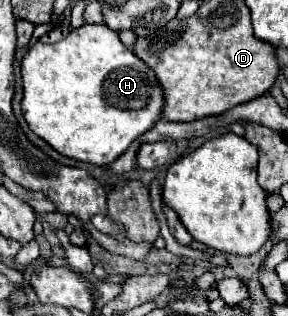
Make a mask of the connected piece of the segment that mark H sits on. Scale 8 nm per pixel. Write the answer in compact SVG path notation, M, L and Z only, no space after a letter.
M83 24L81 28L75 28L67 34L67 38L63 38L61 42L57 44L41 44L37 42L35 46L29 48L29 52L25 54L23 62L21 62L21 74L23 74L23 102L21 102L21 108L23 108L23 116L29 124L29 128L41 136L45 142L49 142L57 152L69 156L69 158L77 158L81 162L89 162L89 164L97 164L97 166L109 166L111 162L115 162L141 134L145 134L147 130L153 128L153 124L159 120L161 112L163 112L163 106L165 106L165 92L163 92L163 86L161 82L155 78L155 72L141 60L137 58L121 40L119 40L119 34L113 32L111 28L107 28L105 24Z

